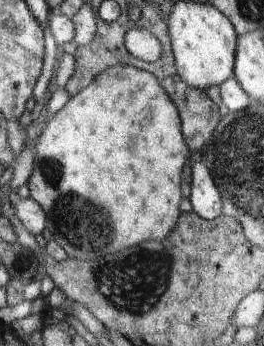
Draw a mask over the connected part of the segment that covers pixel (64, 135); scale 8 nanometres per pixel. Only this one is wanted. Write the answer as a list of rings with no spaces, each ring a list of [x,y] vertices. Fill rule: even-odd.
[[[115,65],[106,68],[94,78],[92,83],[89,83],[83,90],[70,97],[66,105],[54,117],[46,121],[42,133],[35,141],[34,165],[27,184],[30,190],[29,196],[42,207],[46,214],[45,227],[48,229],[48,233],[52,235],[52,239],[56,243],[59,243],[64,248],[68,258],[90,259],[92,255],[100,255],[100,251],[104,251],[104,249],[118,251],[122,247],[138,245],[142,241],[150,241],[150,239],[152,241],[162,241],[168,237],[182,213],[180,211],[181,199],[183,198],[180,197],[180,173],[182,173],[182,167],[187,162],[192,162],[196,157],[192,154],[192,159],[188,159],[190,157],[190,148],[186,147],[182,135],[178,108],[168,97],[166,90],[160,85],[160,81],[149,71],[139,70],[134,66],[127,65]]]

